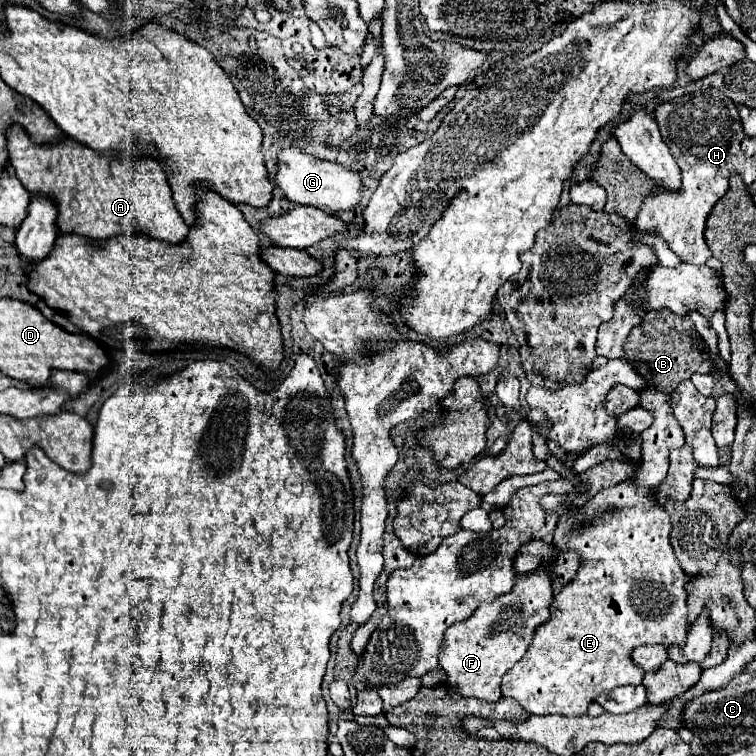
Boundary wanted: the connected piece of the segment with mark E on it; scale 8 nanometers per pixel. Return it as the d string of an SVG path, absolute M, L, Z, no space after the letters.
M656 389L642 391L640 405L652 413L654 423L640 433L642 465L634 477L622 481L620 485L602 489L596 493L596 497L590 499L590 503L574 511L578 515L584 513L590 525L574 531L578 517L562 515L554 529L554 543L562 551L574 551L582 557L580 569L576 577L554 595L550 603L550 619L536 627L526 655L502 679L502 695L518 701L520 707L530 715L584 715L590 703L594 703L602 691L610 691L620 685L642 683L644 669L640 669L632 659L632 651L636 647L656 643L672 645L686 641L686 575L670 547L670 517L656 499L656 489L668 473L670 449L680 449L684 445L682 429L678 429L678 423L666 405L666 395L668 393Z

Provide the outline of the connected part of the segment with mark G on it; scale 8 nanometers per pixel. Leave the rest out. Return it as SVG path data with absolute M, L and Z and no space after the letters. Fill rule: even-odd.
M286 147L278 151L278 167L276 167L274 183L278 189L284 191L284 195L292 203L326 209L330 213L356 207L362 193L362 181L356 171L346 169L332 161L320 161L298 147Z

